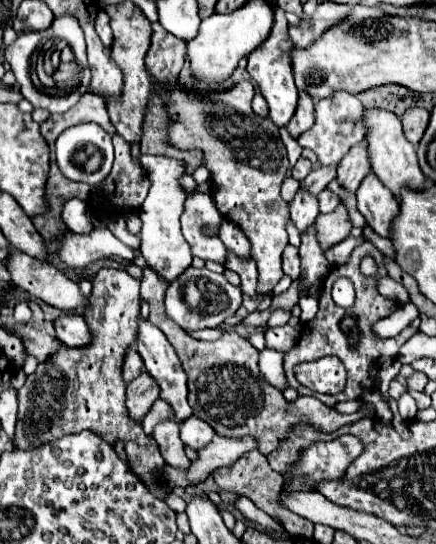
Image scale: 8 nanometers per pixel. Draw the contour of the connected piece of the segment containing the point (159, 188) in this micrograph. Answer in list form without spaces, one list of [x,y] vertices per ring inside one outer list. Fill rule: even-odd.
[[[141,155],[141,165],[151,181],[149,195],[145,203],[141,205],[141,223],[143,223],[141,233],[139,233],[141,255],[159,275],[163,275],[167,281],[173,281],[177,275],[185,271],[185,267],[191,265],[191,257],[193,257],[185,237],[181,235],[181,225],[179,225],[179,217],[183,213],[183,205],[187,197],[181,185],[181,177],[187,175],[185,173],[187,163],[183,163],[181,159],[169,159],[169,157],[159,157],[159,155],[143,159]]]

